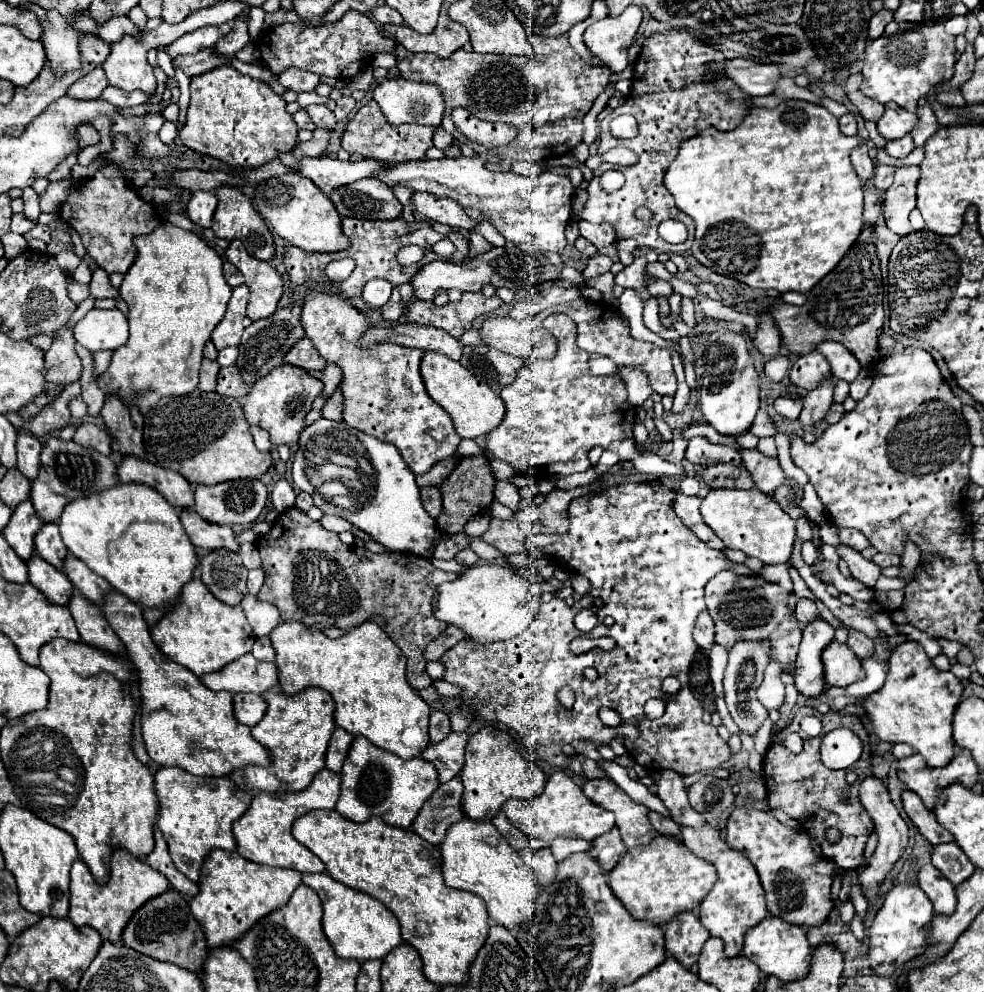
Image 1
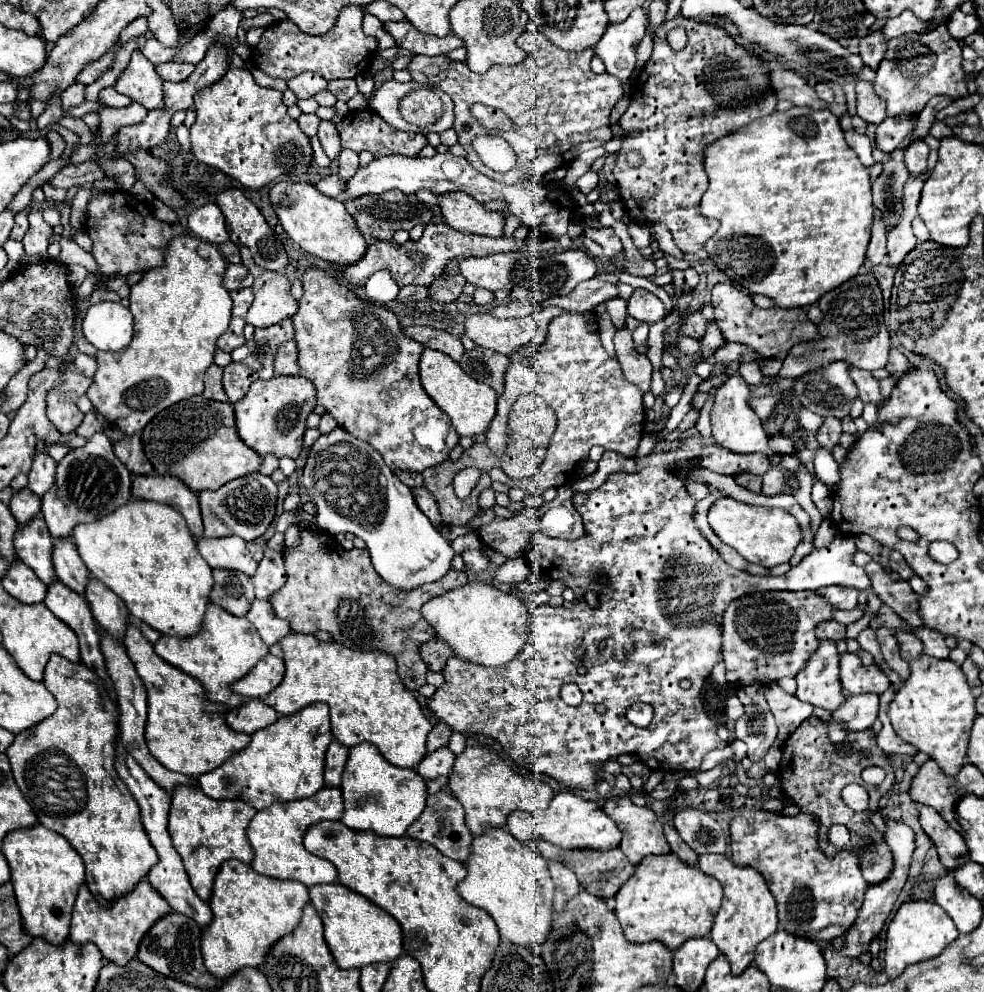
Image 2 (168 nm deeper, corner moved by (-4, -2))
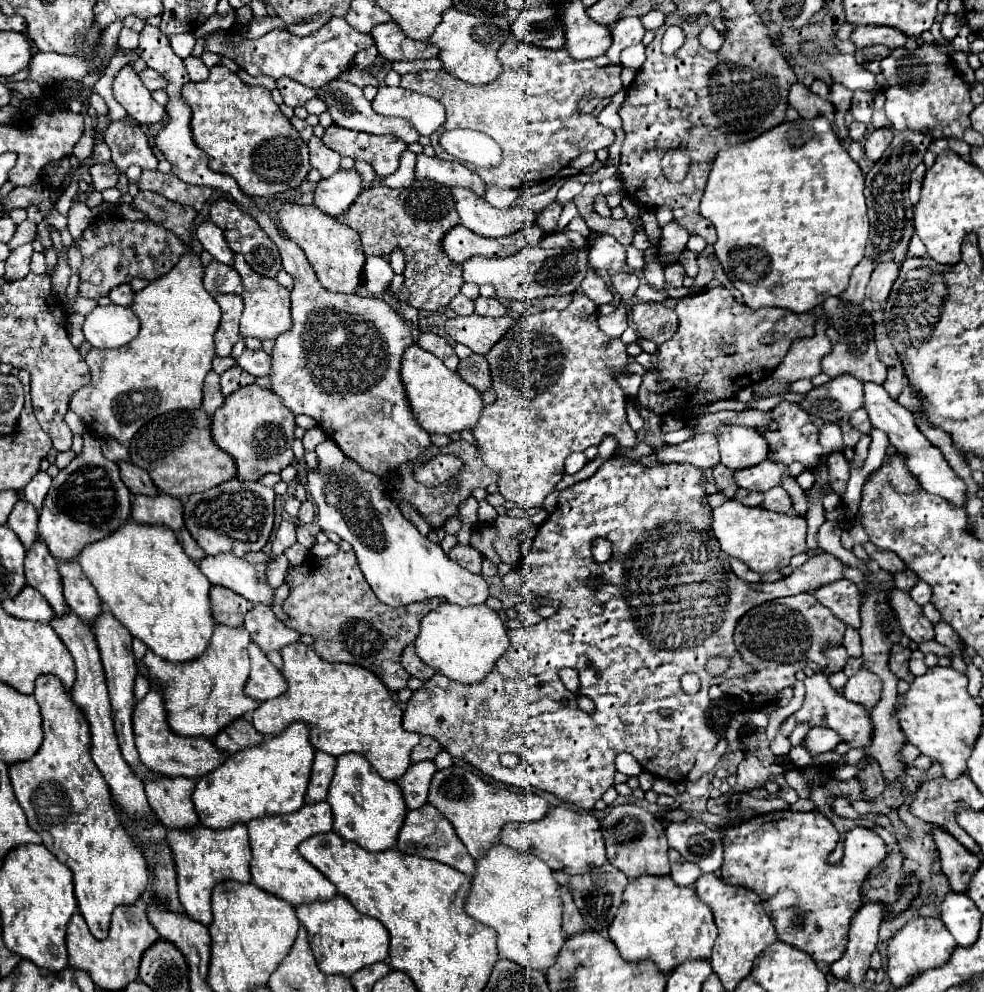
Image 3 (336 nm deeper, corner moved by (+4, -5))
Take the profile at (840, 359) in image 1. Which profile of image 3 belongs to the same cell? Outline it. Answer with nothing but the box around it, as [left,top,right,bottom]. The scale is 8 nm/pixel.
[862,382,966,506]

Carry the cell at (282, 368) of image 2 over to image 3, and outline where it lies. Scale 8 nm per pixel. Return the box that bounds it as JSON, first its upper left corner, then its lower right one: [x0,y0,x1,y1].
[236,350,272,376]

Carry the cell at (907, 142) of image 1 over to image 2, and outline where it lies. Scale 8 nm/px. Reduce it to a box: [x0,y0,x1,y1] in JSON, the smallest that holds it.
[906,141,930,175]

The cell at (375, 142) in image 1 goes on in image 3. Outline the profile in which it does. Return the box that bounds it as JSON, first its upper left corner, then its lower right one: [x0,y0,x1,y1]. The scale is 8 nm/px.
[322,124,408,178]

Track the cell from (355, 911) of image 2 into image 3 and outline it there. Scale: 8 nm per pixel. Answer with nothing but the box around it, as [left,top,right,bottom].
[296,894,388,976]

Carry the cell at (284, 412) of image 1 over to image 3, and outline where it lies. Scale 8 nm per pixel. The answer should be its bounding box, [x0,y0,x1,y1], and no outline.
[212,384,294,480]

